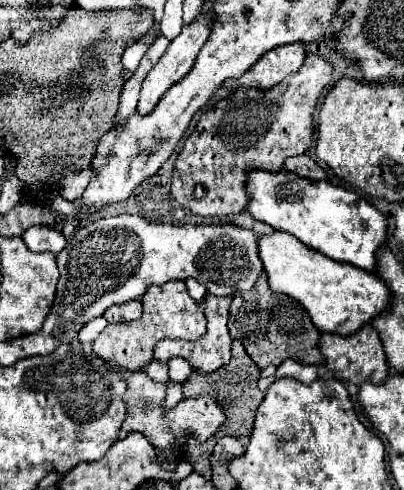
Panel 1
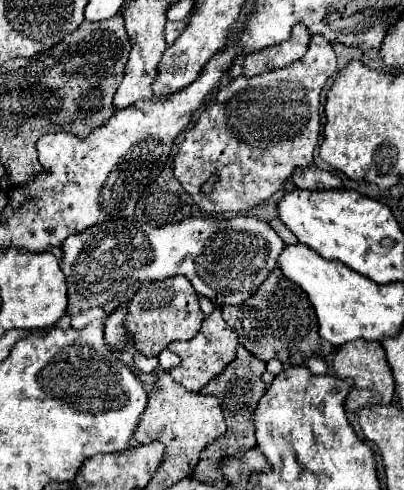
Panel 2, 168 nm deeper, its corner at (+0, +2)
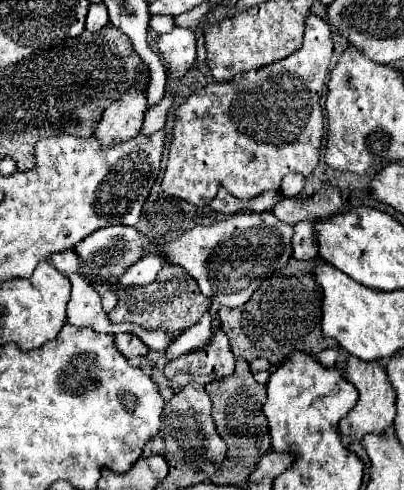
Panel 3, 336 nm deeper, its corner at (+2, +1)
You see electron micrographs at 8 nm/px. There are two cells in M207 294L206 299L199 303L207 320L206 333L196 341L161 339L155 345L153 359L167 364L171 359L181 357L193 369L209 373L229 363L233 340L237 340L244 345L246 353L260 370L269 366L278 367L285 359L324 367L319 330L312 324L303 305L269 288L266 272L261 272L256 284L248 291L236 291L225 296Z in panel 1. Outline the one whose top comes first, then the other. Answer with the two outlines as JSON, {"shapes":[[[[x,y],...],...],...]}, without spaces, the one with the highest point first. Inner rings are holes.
{"shapes":[[[[261,272],[252,289],[233,293],[227,326],[232,340],[244,345],[246,353],[260,370],[269,366],[278,367],[285,359],[324,367],[325,358],[319,348],[319,330],[312,324],[303,305],[269,288],[266,272]]],[[[209,292],[206,295],[206,299],[199,303],[202,308],[202,312],[207,320],[207,331],[196,341],[188,340],[171,340],[161,339],[156,343],[153,353],[153,359],[157,359],[162,363],[167,364],[171,359],[181,357],[190,363],[193,369],[209,373],[216,371],[225,363],[229,363],[231,358],[231,346],[233,343],[232,337],[228,330],[227,323],[229,321],[229,308],[233,299],[233,294],[225,296],[215,296]]]]}

